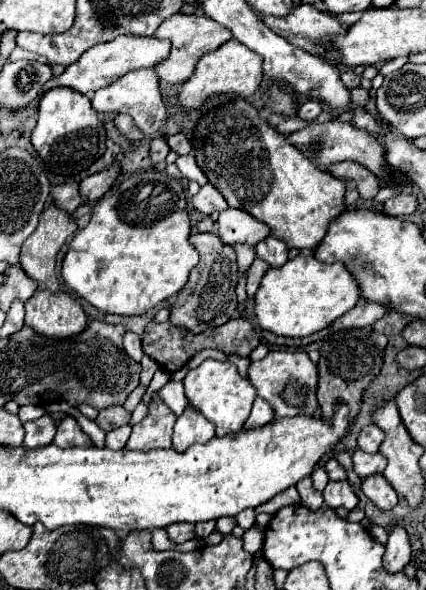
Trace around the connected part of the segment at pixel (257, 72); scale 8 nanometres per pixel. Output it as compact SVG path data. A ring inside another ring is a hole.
M230 39L222 47L218 47L212 53L206 53L198 61L194 75L186 83L182 83L182 89L178 93L178 101L186 109L196 109L212 95L230 93L230 95L250 97L260 87L260 83L262 83L262 59L260 59L260 55L256 55L254 51L248 51L248 47L244 47L240 41Z

